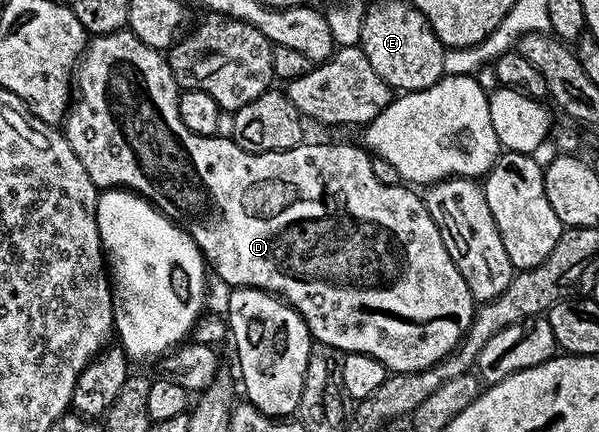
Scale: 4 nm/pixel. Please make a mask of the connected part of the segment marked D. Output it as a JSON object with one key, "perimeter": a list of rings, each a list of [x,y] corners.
{"perimeter":[[[125,28],[113,34],[95,35],[85,45],[84,53],[78,63],[78,97],[69,109],[63,123],[70,148],[78,160],[82,160],[82,168],[96,185],[97,191],[123,188],[138,194],[156,209],[161,210],[170,221],[181,226],[194,240],[194,244],[204,254],[205,263],[228,285],[228,288],[253,286],[256,290],[264,290],[267,294],[275,294],[284,299],[289,306],[296,309],[308,326],[308,331],[319,345],[332,346],[344,354],[365,354],[374,356],[388,367],[389,371],[398,374],[418,374],[437,366],[447,354],[451,354],[460,345],[468,333],[472,317],[478,309],[470,288],[466,288],[466,280],[462,280],[462,272],[450,260],[450,252],[446,252],[446,244],[442,244],[442,232],[438,224],[430,216],[423,197],[415,189],[407,185],[387,186],[374,176],[372,158],[368,150],[359,145],[347,146],[344,142],[311,142],[305,141],[299,146],[282,152],[266,152],[251,154],[228,136],[198,136],[182,124],[182,116],[178,116],[178,100],[181,91],[176,84],[176,77],[168,66],[168,59],[163,53],[138,40],[131,30]]]}

